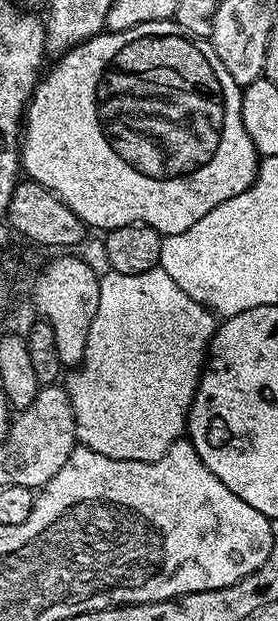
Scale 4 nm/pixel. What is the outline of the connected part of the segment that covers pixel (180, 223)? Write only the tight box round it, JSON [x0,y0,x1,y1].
[19,19,259,237]

